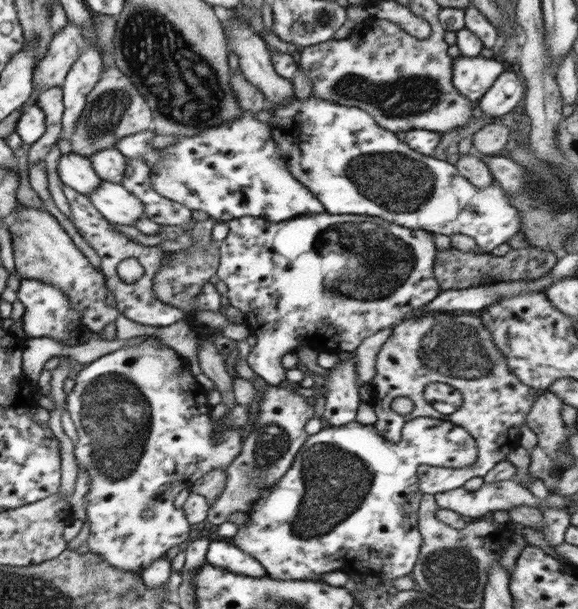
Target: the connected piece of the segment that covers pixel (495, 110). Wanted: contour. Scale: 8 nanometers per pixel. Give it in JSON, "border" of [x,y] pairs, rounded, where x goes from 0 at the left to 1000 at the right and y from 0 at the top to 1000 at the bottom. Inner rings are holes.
{"border":[[[877,113],[824,171],[834,187],[851,192],[870,190],[894,177],[908,149],[910,141],[894,128],[894,122]]]}

